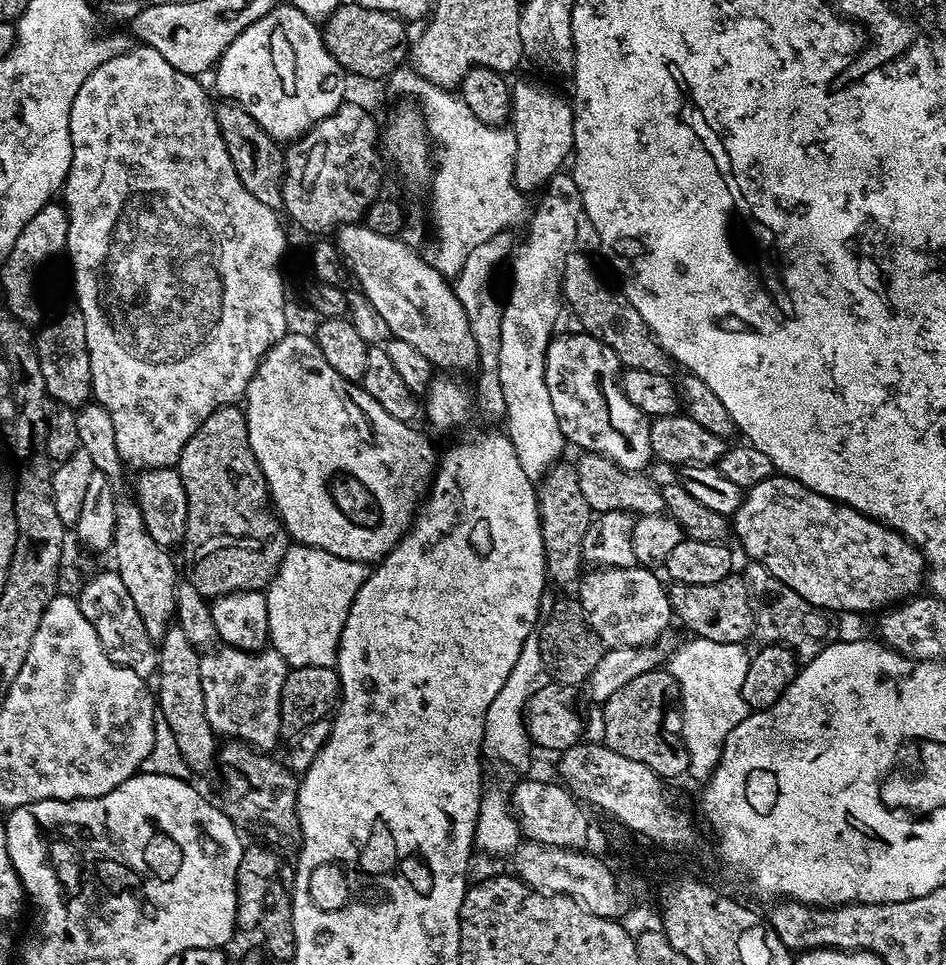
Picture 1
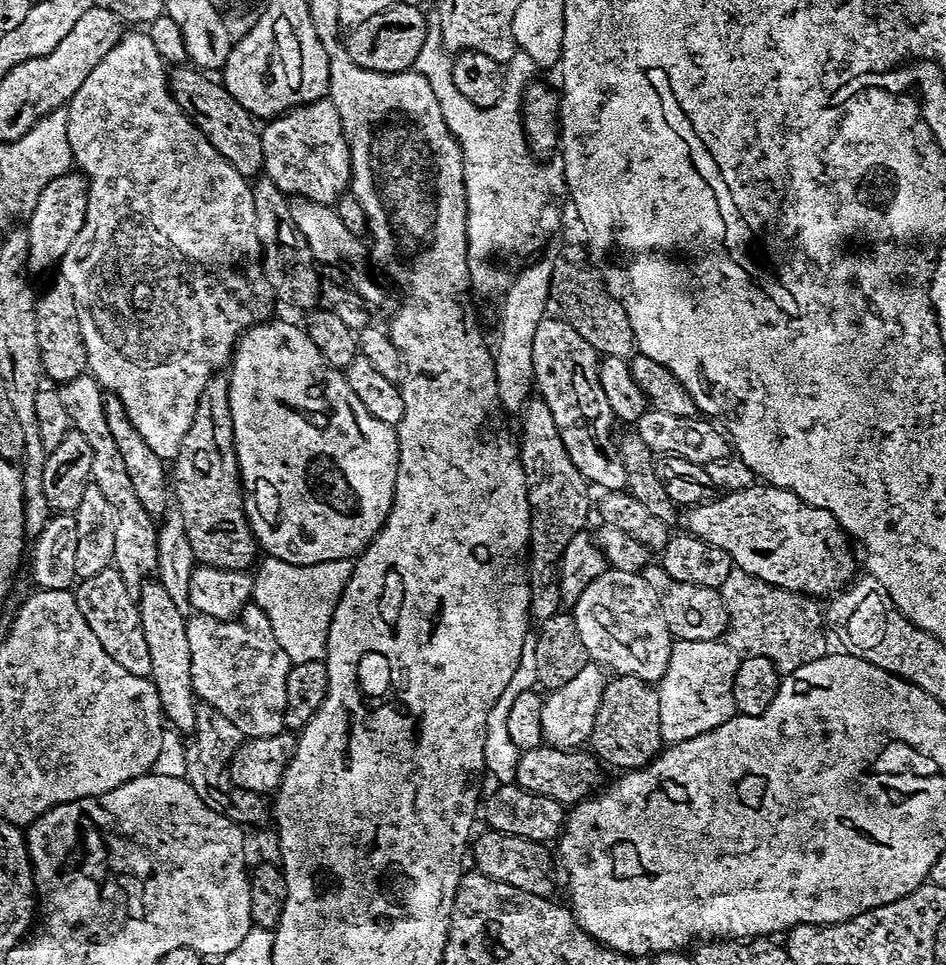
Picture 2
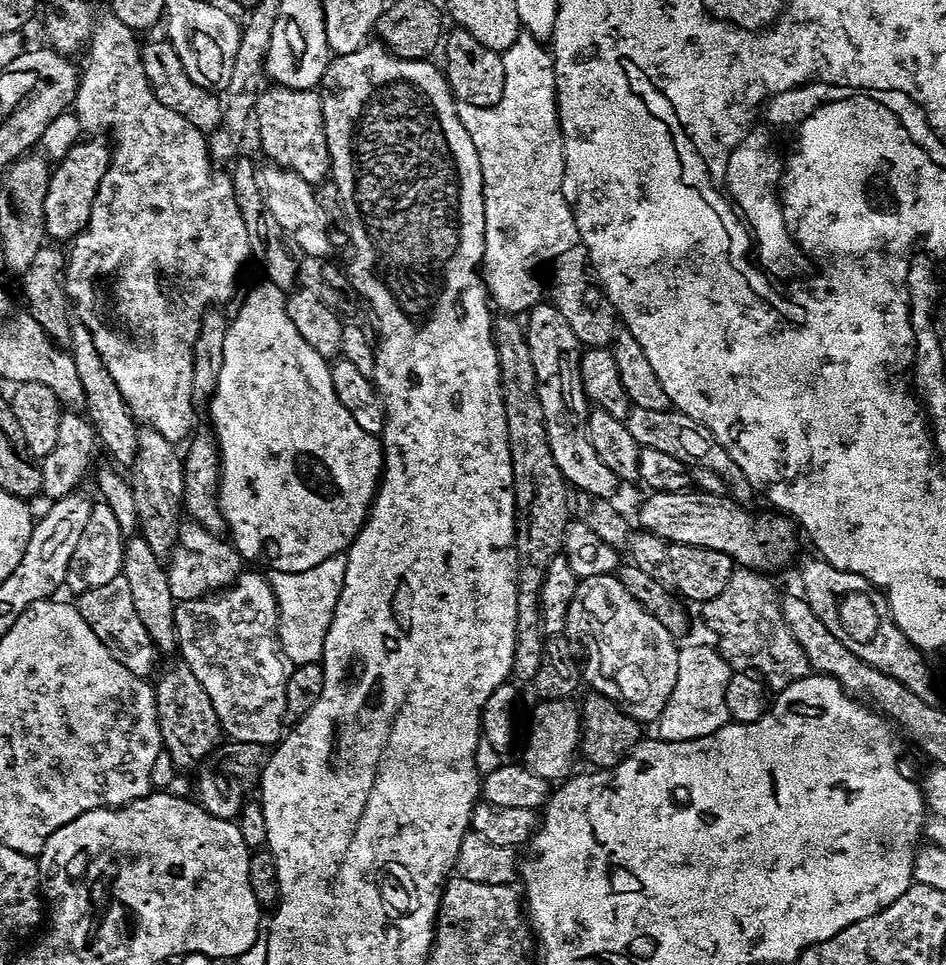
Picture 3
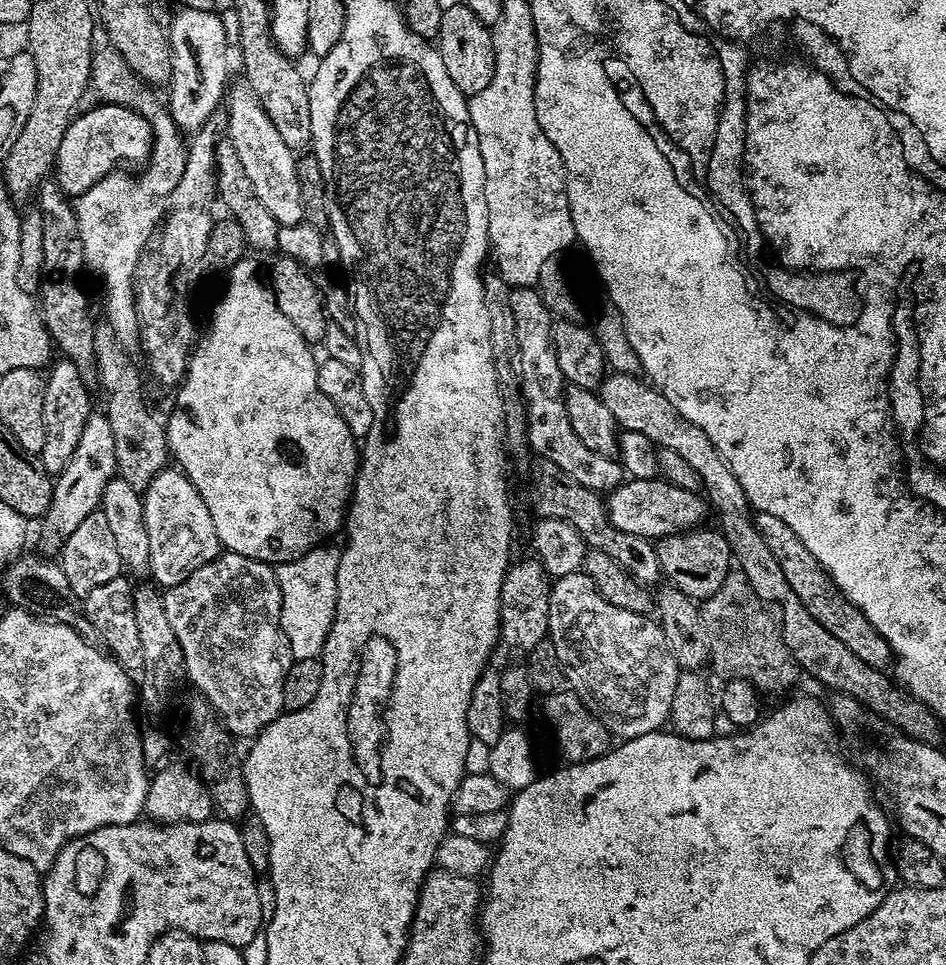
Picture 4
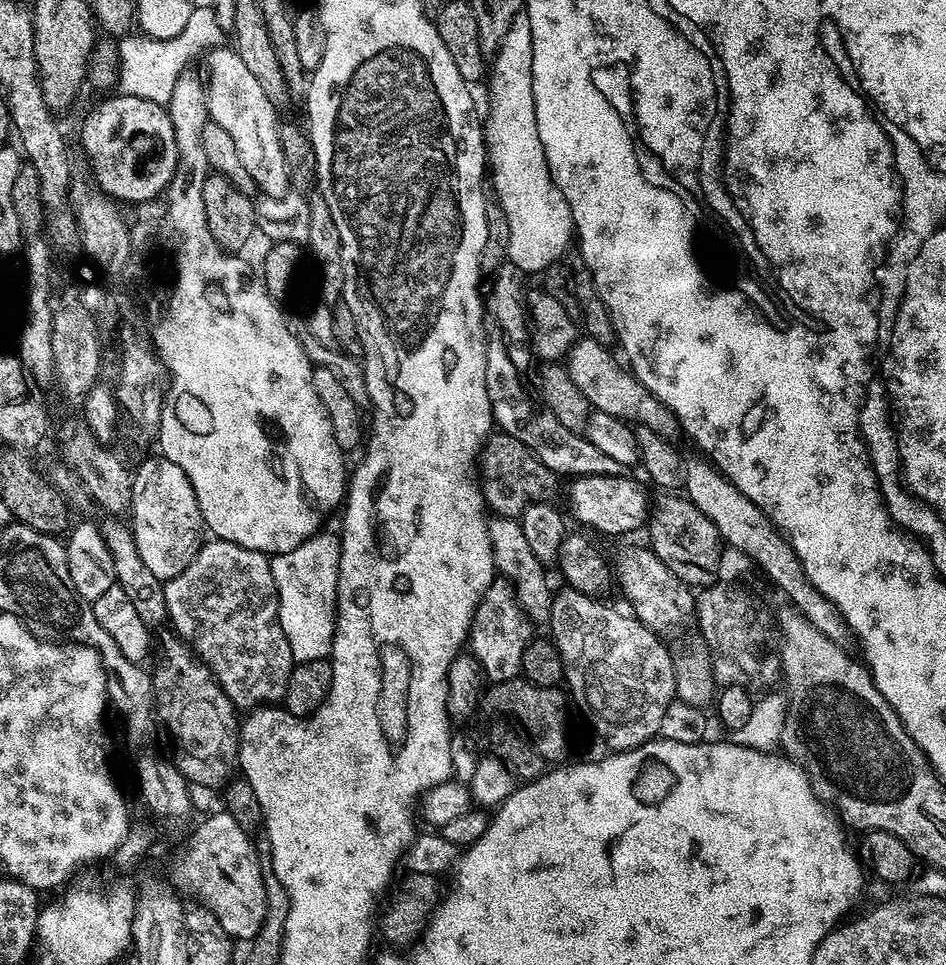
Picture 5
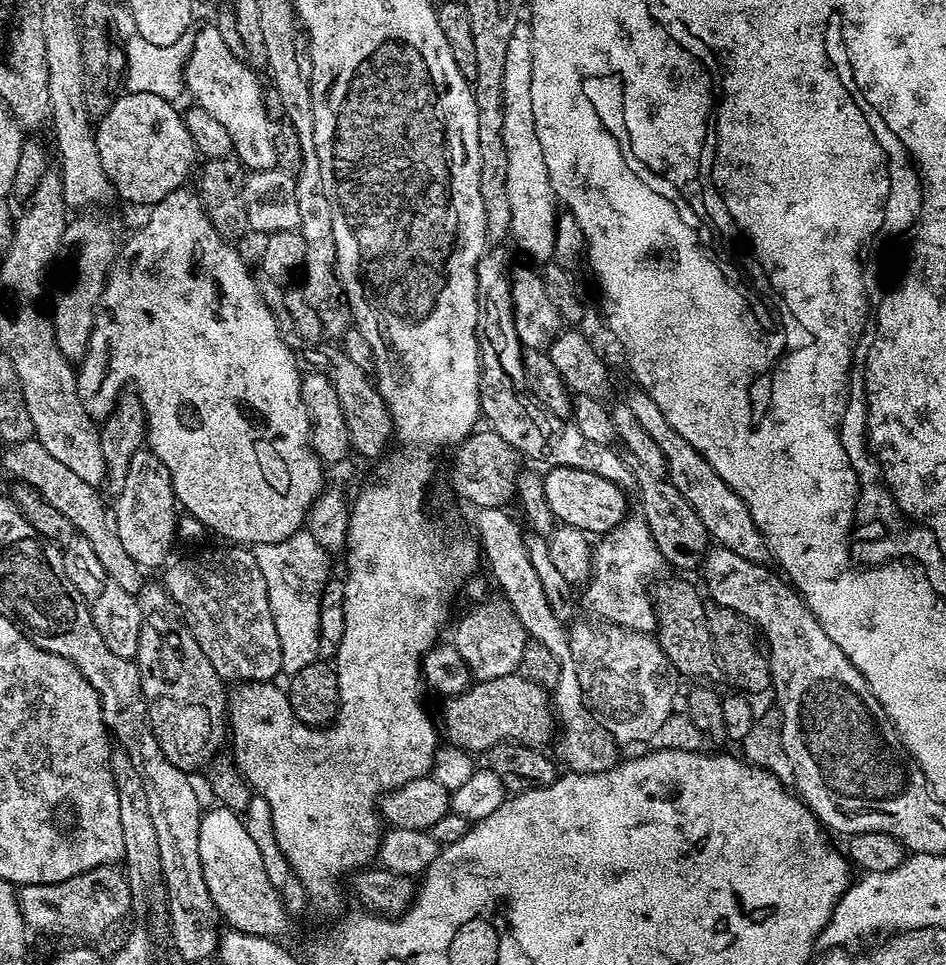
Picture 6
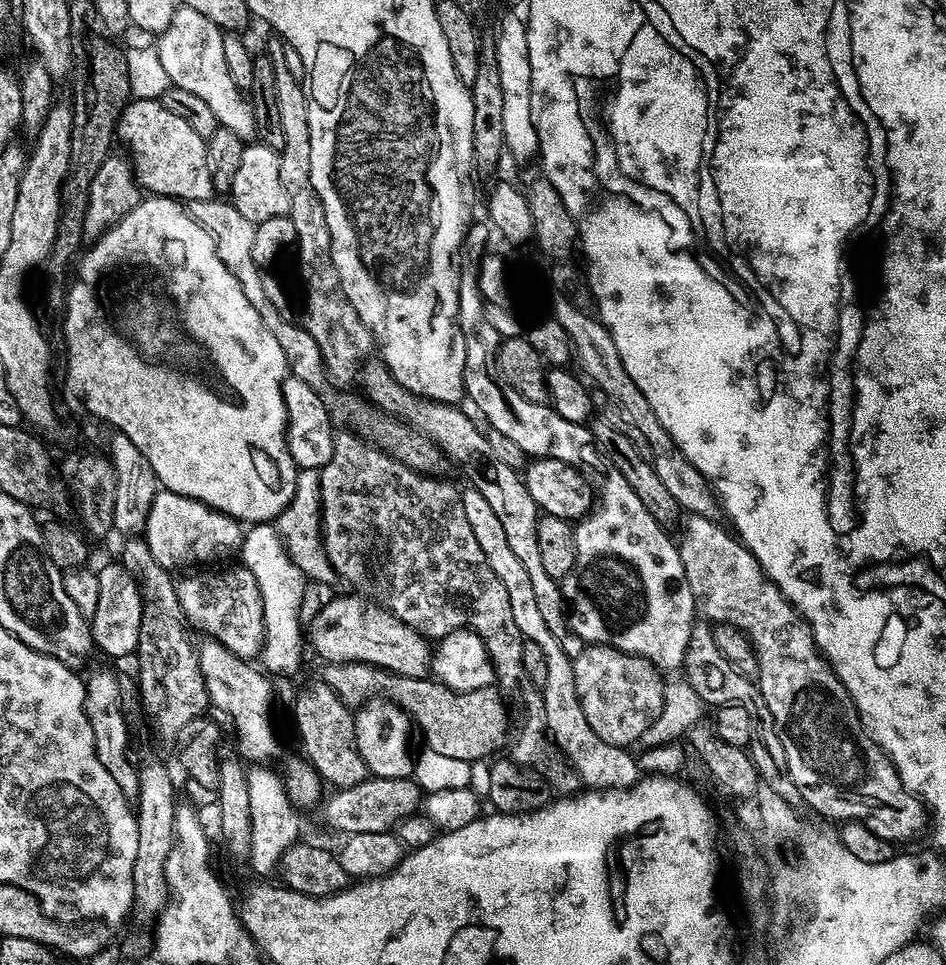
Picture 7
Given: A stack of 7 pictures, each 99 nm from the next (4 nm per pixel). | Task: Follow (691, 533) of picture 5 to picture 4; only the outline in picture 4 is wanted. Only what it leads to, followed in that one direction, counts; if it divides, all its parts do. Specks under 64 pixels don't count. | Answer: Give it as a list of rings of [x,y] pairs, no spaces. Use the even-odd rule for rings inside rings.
[[[700,526],[690,532],[676,532],[672,536],[662,536],[655,541],[657,560],[660,563],[660,571],[669,580],[671,587],[682,590],[692,600],[703,602],[718,594],[718,586],[726,582],[729,572],[733,571],[734,559],[730,542],[720,530],[711,532],[708,526]]]

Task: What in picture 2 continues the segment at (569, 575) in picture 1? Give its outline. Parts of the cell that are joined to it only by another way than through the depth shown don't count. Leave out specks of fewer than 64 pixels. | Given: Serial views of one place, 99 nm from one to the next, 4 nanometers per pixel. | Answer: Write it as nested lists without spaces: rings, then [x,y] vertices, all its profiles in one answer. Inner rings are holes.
[[[539,398],[529,399],[522,408],[524,421],[518,428],[518,447],[520,461],[526,474],[528,501],[532,511],[532,539],[530,541],[530,561],[528,585],[530,585],[531,619],[543,622],[561,615],[560,599],[560,559],[564,557],[566,546],[570,546],[570,538],[574,534],[585,531],[584,523],[588,520],[588,488],[589,481],[574,466],[562,438],[558,434],[558,426],[554,426],[554,414],[550,414],[550,406]]]

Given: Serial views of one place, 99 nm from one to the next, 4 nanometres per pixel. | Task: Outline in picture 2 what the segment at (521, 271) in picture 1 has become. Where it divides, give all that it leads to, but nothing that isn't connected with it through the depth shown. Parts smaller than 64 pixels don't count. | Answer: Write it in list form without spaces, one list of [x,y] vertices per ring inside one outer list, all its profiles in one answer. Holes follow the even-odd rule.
[[[544,256],[531,261],[520,274],[511,281],[505,291],[500,320],[500,338],[494,350],[496,393],[499,394],[501,407],[519,411],[530,398],[533,381],[533,342],[534,333],[545,319],[546,302],[551,297],[553,262]]]

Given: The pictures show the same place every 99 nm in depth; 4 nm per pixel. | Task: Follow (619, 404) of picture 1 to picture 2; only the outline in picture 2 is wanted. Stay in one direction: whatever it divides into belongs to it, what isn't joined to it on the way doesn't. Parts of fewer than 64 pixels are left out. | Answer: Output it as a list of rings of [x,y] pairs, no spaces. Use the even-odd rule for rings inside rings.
[[[545,318],[534,333],[533,342],[533,381],[539,399],[550,406],[550,414],[554,414],[554,426],[558,426],[558,434],[578,470],[584,479],[596,484],[600,490],[620,490],[625,487],[623,477],[624,463],[620,457],[617,441],[612,440],[612,424],[614,417],[610,410],[610,402],[606,402],[606,393],[602,391],[600,369],[598,367],[598,353],[578,330],[571,328],[563,318]]]

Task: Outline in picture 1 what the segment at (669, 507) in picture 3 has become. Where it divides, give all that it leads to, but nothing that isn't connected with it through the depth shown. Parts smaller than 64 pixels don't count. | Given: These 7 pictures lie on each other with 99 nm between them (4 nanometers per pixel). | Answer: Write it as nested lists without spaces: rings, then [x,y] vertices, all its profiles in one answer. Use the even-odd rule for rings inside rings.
[[[774,474],[766,478],[766,482],[758,482],[758,486],[747,489],[740,509],[731,517],[730,528],[749,561],[770,570],[770,574],[774,574],[778,582],[790,586],[794,594],[802,594],[806,602],[829,613],[887,609],[915,597],[920,583],[923,585],[926,580],[924,556],[901,532],[863,516],[848,504],[826,498],[789,476]]]

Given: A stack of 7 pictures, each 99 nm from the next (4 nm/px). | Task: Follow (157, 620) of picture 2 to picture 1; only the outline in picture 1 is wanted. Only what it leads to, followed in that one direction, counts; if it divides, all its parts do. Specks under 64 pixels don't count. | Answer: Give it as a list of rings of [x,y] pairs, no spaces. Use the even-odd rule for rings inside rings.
[[[175,626],[158,644],[158,712],[162,724],[168,727],[172,740],[176,743],[176,752],[184,759],[188,768],[196,772],[208,772],[218,764],[218,737],[206,718],[206,698],[202,698],[201,653]]]

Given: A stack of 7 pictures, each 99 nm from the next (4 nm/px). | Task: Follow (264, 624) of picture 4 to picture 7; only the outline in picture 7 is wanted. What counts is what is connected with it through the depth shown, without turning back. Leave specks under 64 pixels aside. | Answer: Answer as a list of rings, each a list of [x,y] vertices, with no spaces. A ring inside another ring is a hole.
[[[243,566],[224,568],[221,572],[196,570],[185,580],[177,579],[178,602],[184,611],[187,623],[207,639],[217,640],[221,648],[240,660],[255,661],[263,650],[264,626],[262,596],[254,574]]]

